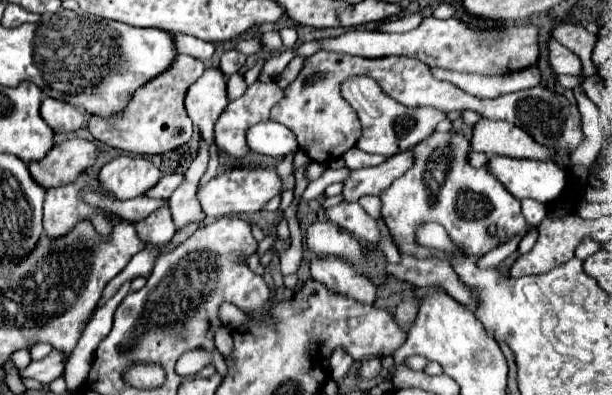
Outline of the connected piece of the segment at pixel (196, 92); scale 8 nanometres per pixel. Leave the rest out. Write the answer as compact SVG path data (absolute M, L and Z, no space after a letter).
M207 68L195 84L185 94L185 108L195 126L199 126L201 135L209 144L209 163L206 172L198 184L198 190L218 175L219 148L214 140L215 120L221 116L227 106L225 78L217 68Z

